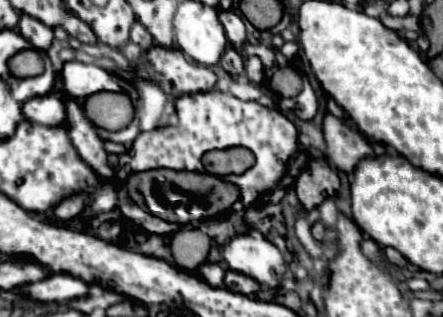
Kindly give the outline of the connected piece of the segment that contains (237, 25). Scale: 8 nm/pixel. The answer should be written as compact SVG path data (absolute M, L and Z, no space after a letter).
M220 11L218 13L220 17L220 23L228 35L228 41L232 45L244 45L246 41L246 27L244 27L244 21L240 15L236 15L234 11Z

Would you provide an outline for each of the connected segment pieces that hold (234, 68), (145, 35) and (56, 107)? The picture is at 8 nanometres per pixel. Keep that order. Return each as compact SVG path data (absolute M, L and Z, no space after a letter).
M228 45L226 51L222 53L220 65L222 65L224 71L228 71L232 75L240 75L244 71L244 59L242 59L242 55L232 45Z
M134 21L132 29L130 29L130 39L132 39L134 43L138 43L144 51L146 51L146 49L150 49L150 47L152 47L152 43L154 43L152 35L150 35L150 33L142 27L142 23L138 23L138 21Z
M52 93L26 101L22 105L22 113L26 119L40 123L40 125L48 125L48 127L64 125L64 121L66 121L64 103L60 97L52 97Z

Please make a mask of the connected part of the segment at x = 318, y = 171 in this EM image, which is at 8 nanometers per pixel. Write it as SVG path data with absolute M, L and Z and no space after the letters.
M310 159L306 169L296 179L296 195L304 211L318 207L324 199L334 197L340 189L340 179L328 163Z

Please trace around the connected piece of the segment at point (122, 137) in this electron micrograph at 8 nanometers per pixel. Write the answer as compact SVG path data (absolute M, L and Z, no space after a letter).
M130 124L128 127L126 127L126 129L122 129L122 131L109 132L98 128L97 132L103 140L110 140L129 146L134 142L141 130L139 125Z

